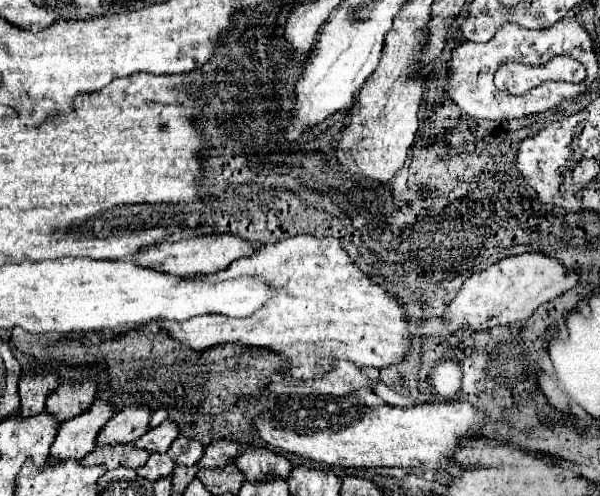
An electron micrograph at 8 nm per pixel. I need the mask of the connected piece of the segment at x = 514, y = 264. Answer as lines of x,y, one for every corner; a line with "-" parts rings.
524,253
524,255
516,255
516,257
506,257
494,265
490,265
488,269
470,275
460,291
456,293
456,297
450,301
450,305
446,307
442,319
446,321
446,329
454,335
462,329
470,329
470,331
486,331
492,329
496,325
510,325
516,321
526,321
542,303
556,299
558,295
566,293
568,289
572,289
578,281
578,275
570,269
566,269
564,265
560,265
556,259
550,259
542,253

